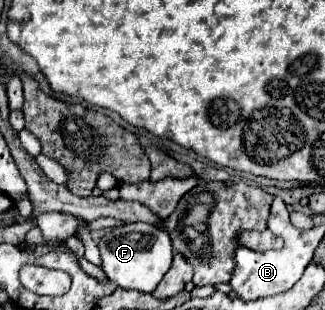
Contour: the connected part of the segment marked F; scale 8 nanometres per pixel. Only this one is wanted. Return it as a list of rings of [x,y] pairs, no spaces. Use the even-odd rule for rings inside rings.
[[[144,222],[112,228],[112,232],[108,232],[108,236],[100,240],[98,248],[104,262],[104,274],[112,282],[116,282],[124,290],[140,290],[146,294],[150,294],[158,286],[162,276],[170,270],[174,256],[168,234],[164,230],[158,230],[158,226]]]

